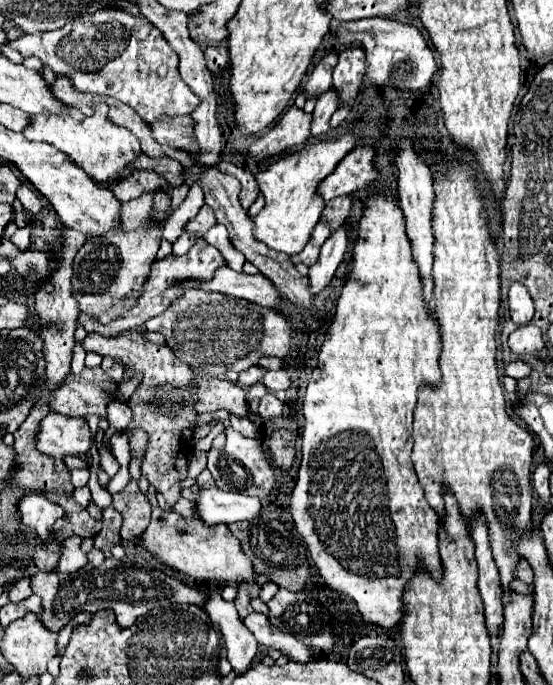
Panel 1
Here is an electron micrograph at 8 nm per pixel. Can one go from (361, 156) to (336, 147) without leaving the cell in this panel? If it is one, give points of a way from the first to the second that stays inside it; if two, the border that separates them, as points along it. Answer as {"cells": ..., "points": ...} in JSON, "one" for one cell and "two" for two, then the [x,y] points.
{"cells":"two","points":[[326,203],[323,197],[316,193],[319,184],[335,170],[337,164],[352,149],[355,149],[359,143]]}

